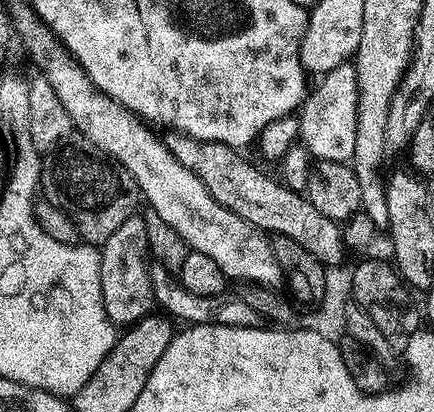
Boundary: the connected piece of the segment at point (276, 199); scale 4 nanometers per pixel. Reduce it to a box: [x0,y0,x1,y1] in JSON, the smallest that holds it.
[163,130,342,266]

